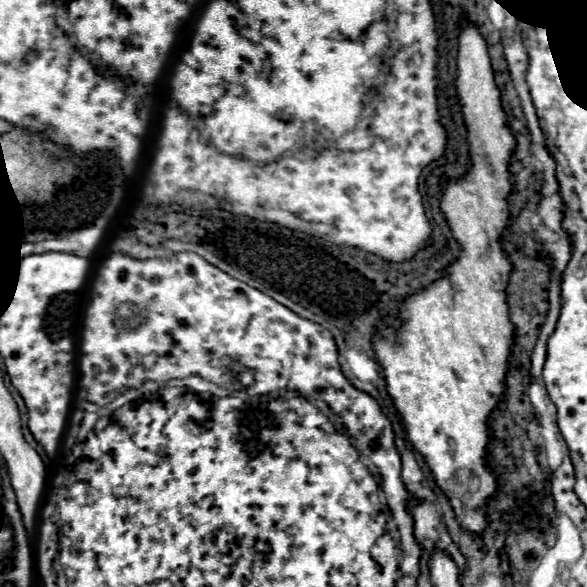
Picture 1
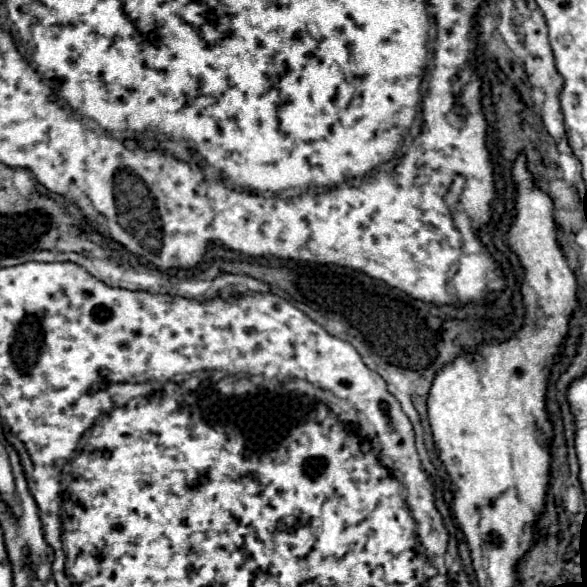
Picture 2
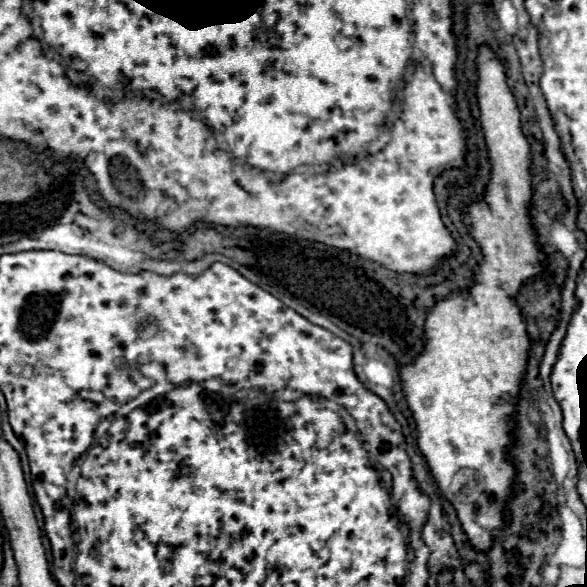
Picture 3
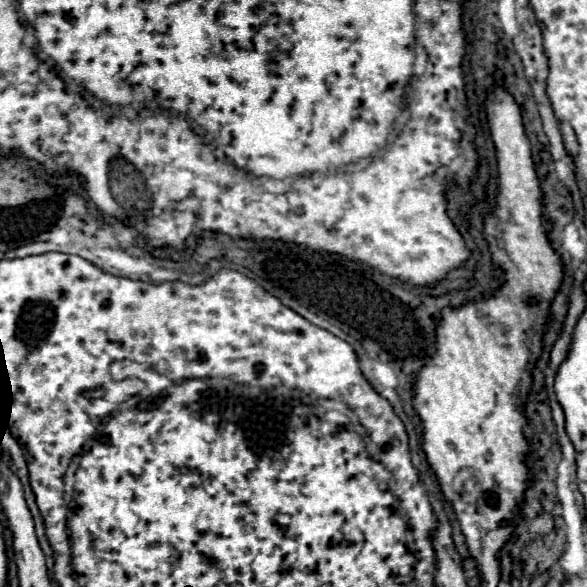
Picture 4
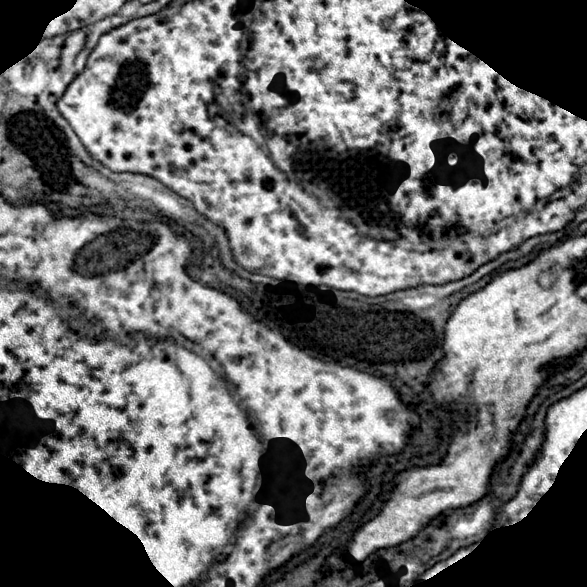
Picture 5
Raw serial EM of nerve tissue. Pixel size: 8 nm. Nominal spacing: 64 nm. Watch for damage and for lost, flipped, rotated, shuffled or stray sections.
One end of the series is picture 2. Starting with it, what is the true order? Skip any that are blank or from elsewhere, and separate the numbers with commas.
2, 5, 4, 3, 1

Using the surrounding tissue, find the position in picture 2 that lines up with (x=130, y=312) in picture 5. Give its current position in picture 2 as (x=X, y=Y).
(x=189, y=168)

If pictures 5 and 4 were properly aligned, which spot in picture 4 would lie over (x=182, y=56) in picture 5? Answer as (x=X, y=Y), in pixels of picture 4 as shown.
(x=50, y=390)

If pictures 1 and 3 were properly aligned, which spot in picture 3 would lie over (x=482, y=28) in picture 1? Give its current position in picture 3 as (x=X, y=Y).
(x=494, y=31)

